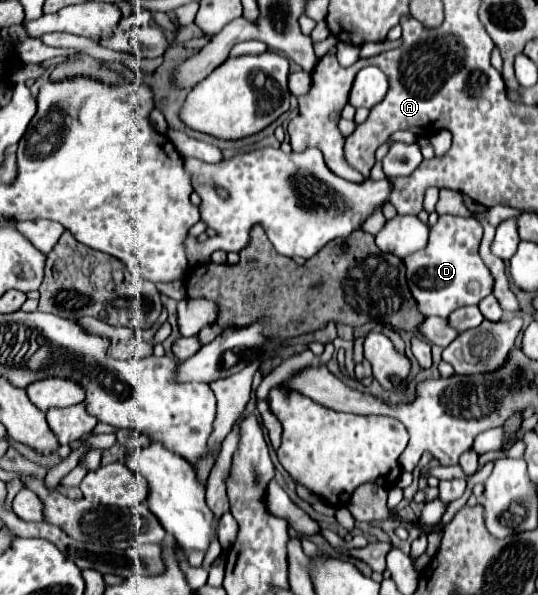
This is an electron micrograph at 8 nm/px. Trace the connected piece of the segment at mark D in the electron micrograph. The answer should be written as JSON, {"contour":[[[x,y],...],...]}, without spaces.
{"contour":[[[440,215],[438,223],[430,227],[430,241],[426,249],[404,259],[410,293],[424,317],[438,315],[446,319],[454,309],[464,305],[478,305],[486,295],[492,293],[494,279],[478,253],[482,233],[482,223],[476,219]]]}

